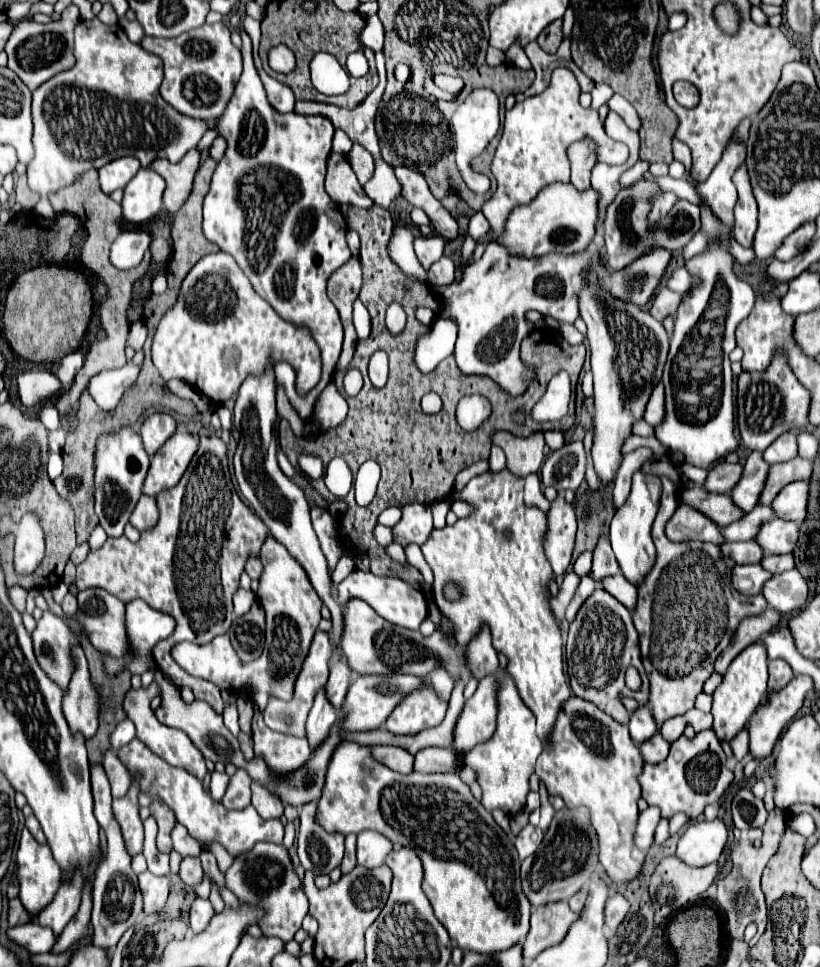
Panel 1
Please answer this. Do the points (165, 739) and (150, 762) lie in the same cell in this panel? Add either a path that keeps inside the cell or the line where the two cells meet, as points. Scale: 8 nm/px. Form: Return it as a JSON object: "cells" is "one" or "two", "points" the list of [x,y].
{"cells":"two","points":[[136,737],[147,748],[150,748],[155,754],[158,754],[163,760],[171,764],[171,766],[183,768],[183,770],[191,773]]}

